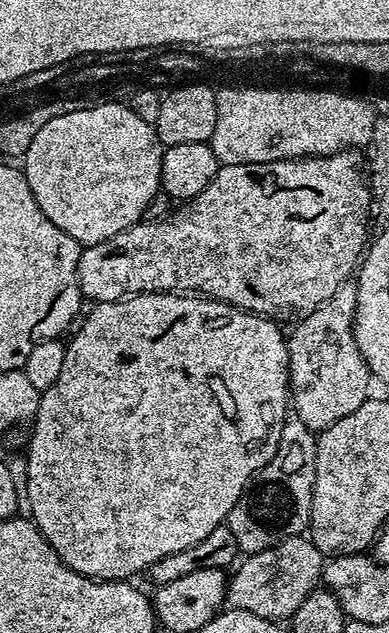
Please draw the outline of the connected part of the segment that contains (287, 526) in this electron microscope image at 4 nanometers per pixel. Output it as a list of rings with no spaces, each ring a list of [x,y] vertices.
[[[295,414],[285,415],[280,426],[280,444],[274,458],[257,472],[248,489],[234,502],[226,527],[234,534],[241,553],[261,552],[291,536],[301,535],[312,523],[312,491],[316,477],[318,436]]]

